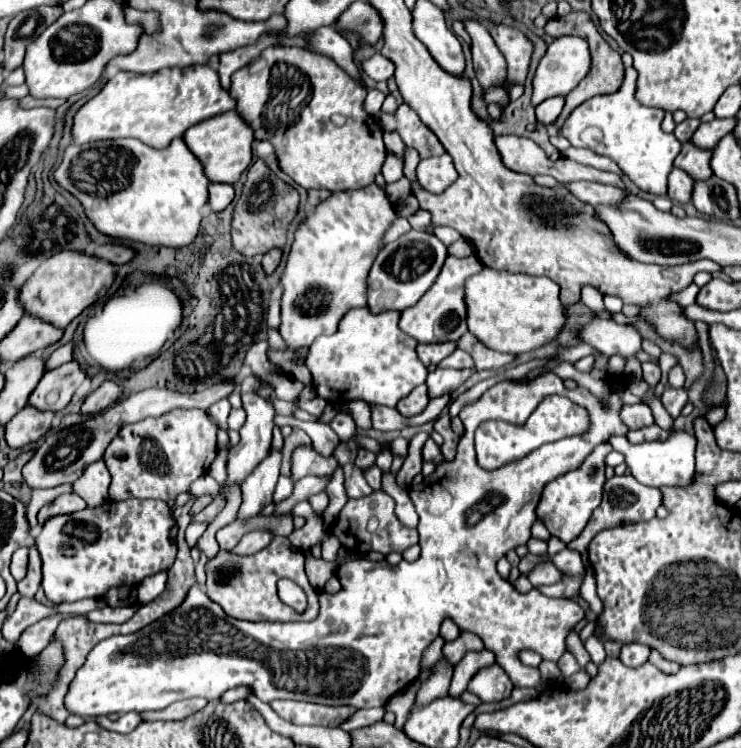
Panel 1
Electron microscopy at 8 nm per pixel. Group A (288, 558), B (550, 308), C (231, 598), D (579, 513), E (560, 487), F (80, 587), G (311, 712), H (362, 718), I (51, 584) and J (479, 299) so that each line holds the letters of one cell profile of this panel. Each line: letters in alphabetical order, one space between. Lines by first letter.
A C
B J
D E
F I
G
H

